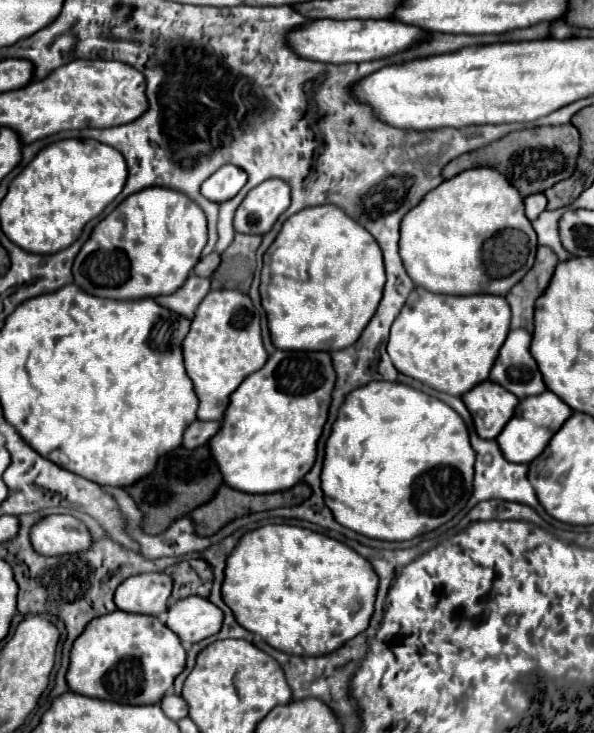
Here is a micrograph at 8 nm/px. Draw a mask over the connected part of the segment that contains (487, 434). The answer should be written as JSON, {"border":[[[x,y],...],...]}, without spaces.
{"border":[[[492,381],[476,385],[462,399],[472,413],[476,433],[484,439],[496,439],[520,403],[514,393],[508,393],[504,387]]]}

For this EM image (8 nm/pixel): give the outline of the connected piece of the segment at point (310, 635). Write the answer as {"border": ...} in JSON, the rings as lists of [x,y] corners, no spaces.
{"border":[[[266,525],[246,533],[228,557],[222,585],[224,603],[232,609],[236,621],[244,629],[258,633],[268,645],[292,655],[332,653],[348,639],[368,629],[368,621],[374,613],[376,591],[378,575],[368,559],[328,535],[294,525]]]}

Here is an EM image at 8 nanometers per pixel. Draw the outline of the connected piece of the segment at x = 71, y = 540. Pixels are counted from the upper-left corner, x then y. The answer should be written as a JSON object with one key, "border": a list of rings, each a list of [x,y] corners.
{"border":[[[50,515],[38,521],[30,533],[32,545],[40,555],[58,557],[90,549],[92,535],[88,527],[72,515]]]}

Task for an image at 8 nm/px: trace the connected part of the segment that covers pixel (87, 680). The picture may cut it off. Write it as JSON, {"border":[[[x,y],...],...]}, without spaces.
{"border":[[[114,611],[90,621],[84,633],[74,641],[66,681],[72,691],[86,697],[128,705],[160,703],[184,667],[186,651],[178,635],[158,617]]]}

